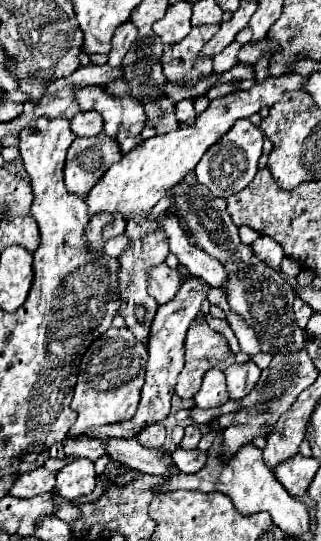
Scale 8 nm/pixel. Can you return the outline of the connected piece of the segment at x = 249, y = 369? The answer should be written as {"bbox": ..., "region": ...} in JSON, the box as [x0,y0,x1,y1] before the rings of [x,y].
{"bbox":[226,362,262,400],"region":[[[254,362],[232,364],[230,368],[226,368],[226,382],[228,382],[230,398],[242,400],[244,396],[248,396],[248,392],[252,392],[252,388],[258,384],[260,372],[262,370]]]}

